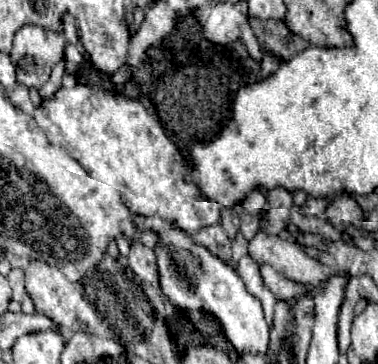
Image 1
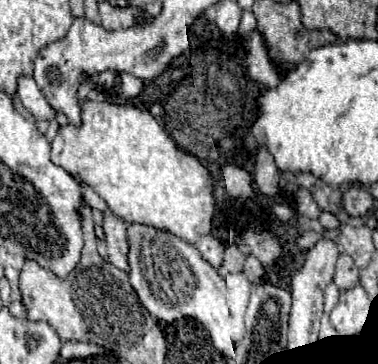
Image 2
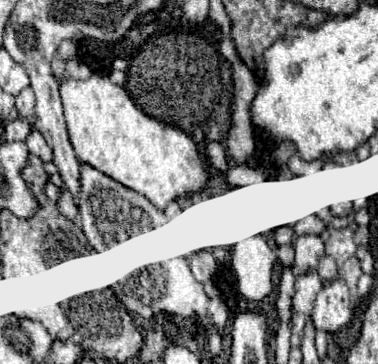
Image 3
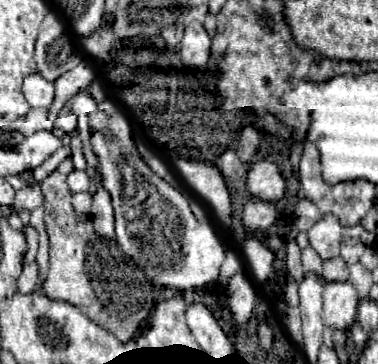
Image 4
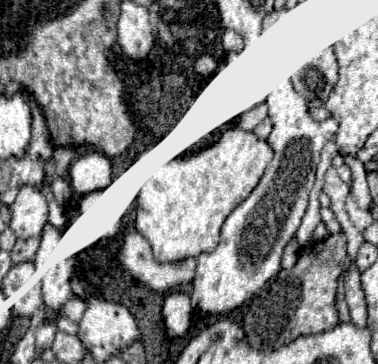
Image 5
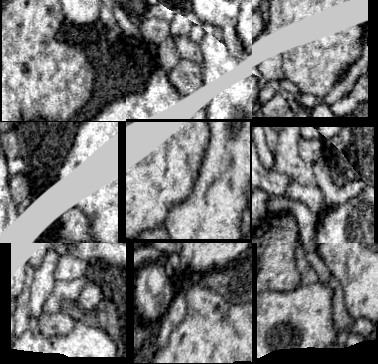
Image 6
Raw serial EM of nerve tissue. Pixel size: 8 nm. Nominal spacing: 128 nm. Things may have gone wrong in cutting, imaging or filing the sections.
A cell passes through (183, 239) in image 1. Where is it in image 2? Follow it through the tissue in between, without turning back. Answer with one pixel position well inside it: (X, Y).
(173, 281)

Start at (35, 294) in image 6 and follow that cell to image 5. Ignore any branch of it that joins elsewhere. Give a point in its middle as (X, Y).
(45, 332)

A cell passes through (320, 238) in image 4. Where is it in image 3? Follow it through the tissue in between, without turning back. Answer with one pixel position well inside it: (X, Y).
(309, 248)

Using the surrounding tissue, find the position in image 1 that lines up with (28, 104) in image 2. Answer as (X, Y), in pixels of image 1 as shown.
(13, 95)

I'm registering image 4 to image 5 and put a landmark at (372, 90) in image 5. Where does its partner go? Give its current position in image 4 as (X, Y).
(5, 58)

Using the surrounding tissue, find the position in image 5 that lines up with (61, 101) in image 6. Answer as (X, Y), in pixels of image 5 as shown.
(111, 135)

